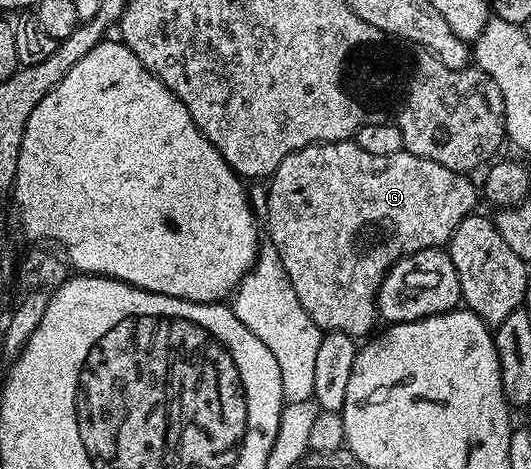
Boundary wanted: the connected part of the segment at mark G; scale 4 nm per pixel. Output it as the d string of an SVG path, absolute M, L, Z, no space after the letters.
M345 141L343 143L315 143L309 147L303 147L298 149L294 153L290 153L290 157L286 157L286 161L282 161L282 165L278 165L278 169L270 177L270 182L267 184L266 190L268 193L268 205L266 208L266 214L268 214L268 235L267 238L278 249L278 257L282 257L282 269L286 269L286 277L290 277L290 285L294 285L294 293L298 293L298 301L302 301L302 309L306 309L308 316L314 321L314 325L320 327L321 332L327 333L329 331L341 331L347 335L353 337L368 337L373 334L372 326L378 323L378 312L376 309L376 295L380 292L380 286L382 281L386 277L386 273L390 268L398 262L400 259L405 259L406 256L412 255L415 251L421 251L422 249L430 249L431 247L443 248L447 243L452 240L452 234L458 225L462 225L462 221L468 216L473 214L477 210L476 207L476 193L478 197L478 187L471 183L469 176L463 171L455 171L454 169L446 169L446 165L438 165L438 161L430 161L429 159L423 159L417 155L412 155L409 151L399 151L398 153L390 153L390 157L377 157L374 153L366 153L366 149L362 149L354 141Z

